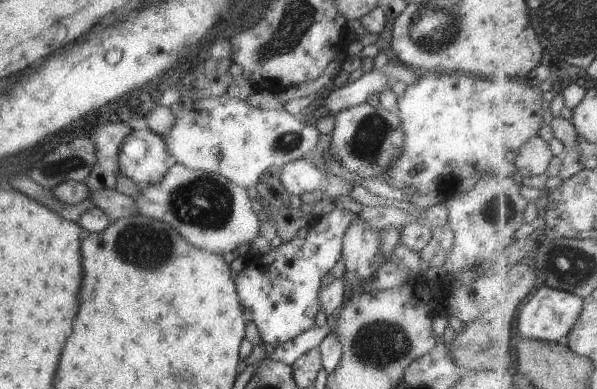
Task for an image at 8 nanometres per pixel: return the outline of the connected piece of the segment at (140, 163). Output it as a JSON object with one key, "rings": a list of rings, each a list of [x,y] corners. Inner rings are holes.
{"rings":[[[147,128],[131,129],[129,134],[124,136],[117,153],[117,164],[119,165],[120,174],[143,186],[156,183],[173,163],[174,160],[170,158],[165,150],[163,139]]]}

